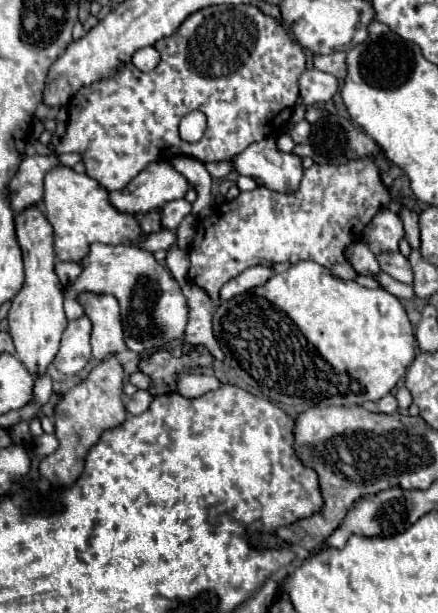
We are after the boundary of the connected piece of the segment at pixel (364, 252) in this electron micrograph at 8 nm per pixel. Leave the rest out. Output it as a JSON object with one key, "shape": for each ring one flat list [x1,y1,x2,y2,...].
{"shape":[[355,241,353,245,349,245,345,249,345,255,347,255,347,261,353,265,353,269,359,275,377,275,377,273,381,273,377,257,369,251,369,247,363,241]]}

